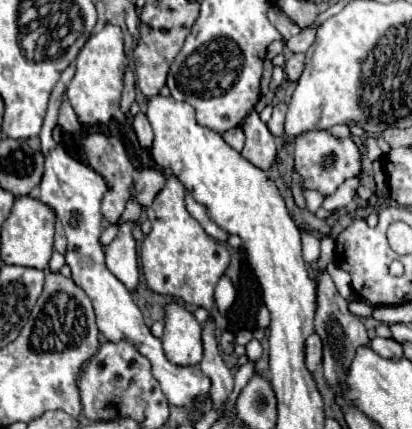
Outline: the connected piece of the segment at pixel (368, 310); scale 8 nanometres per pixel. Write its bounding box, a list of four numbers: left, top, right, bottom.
[348,300,373,318]

